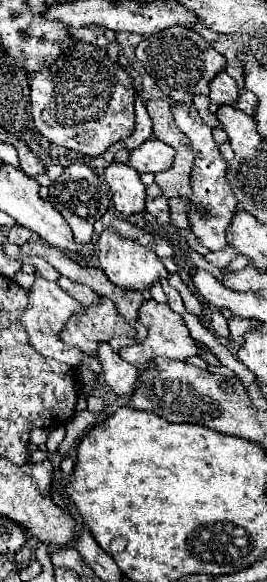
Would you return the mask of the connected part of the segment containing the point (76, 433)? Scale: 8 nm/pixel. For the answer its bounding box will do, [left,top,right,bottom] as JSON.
[59,410,97,456]

